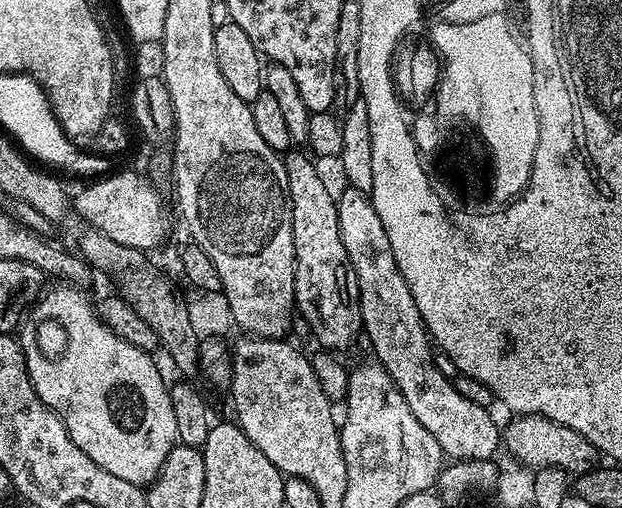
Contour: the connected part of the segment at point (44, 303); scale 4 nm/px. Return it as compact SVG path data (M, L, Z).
M58 284L55 290L49 290L47 289L38 301L30 307L20 326L20 345L22 354L26 357L26 368L30 374L31 384L35 386L36 394L43 401L43 404L63 422L68 436L80 448L80 452L84 452L84 456L88 456L88 460L95 462L101 470L112 472L112 476L120 476L120 480L128 480L132 484L145 488L153 482L154 477L160 472L160 464L164 464L164 456L168 456L168 452L172 452L172 448L178 442L176 416L172 413L172 400L170 399L168 382L162 379L157 364L150 359L153 357L147 351L128 344L128 340L116 336L116 332L112 332L105 326L101 318L98 317L97 309L92 305L92 302L90 306L89 300L82 295L85 293L79 287L73 284Z

